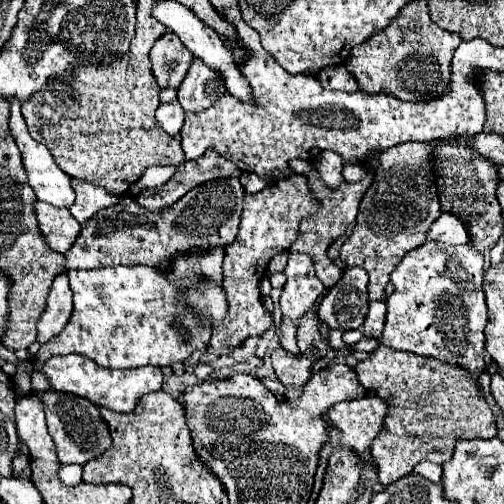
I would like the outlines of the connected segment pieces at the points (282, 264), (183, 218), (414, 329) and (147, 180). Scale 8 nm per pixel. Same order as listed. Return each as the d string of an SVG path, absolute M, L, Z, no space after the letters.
M288 250L276 254L269 263L267 273L272 274L284 271L287 264L288 256L289 256Z
M222 179L198 185L162 215L146 211L128 197L114 207L98 211L86 225L82 225L78 239L66 253L64 265L66 269L98 269L114 265L150 265L166 269L172 257L188 251L190 247L214 249L230 245L238 235L242 201L244 187L240 179Z
M426 241L406 253L390 273L394 293L386 299L386 327L382 345L456 363L478 377L484 371L486 301L482 289L484 257L472 245L438 245Z
M150 166L144 171L144 177L136 181L136 185L130 189L132 195L138 195L142 189L148 189L148 187L160 187L164 185L172 175L176 173L176 167L170 166Z

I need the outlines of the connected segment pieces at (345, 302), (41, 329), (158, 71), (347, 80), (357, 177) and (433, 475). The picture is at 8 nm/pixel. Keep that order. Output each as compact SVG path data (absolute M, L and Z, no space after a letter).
M348 267L342 279L324 295L318 317L332 329L358 329L368 313L368 273L362 267Z
M67 274L59 275L53 281L46 301L46 309L37 324L37 339L40 345L56 337L68 323L73 311L73 294Z
M174 33L162 35L150 51L152 75L160 89L178 89L186 71L190 69L194 55L174 37Z
M335 65L325 67L317 74L317 79L325 89L336 89L336 91L343 91L346 93L354 93L358 90L358 85L354 81L354 77L346 71L346 67Z
M344 165L342 175L346 181L356 183L356 181L362 181L366 177L366 169L362 165Z
M422 461L418 467L414 467L414 473L426 477L428 481L440 481L442 465L434 465L432 461Z

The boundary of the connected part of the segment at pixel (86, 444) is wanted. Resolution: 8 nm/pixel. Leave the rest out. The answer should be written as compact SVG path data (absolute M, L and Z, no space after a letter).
M54 389L34 391L34 395L44 405L48 431L56 443L56 453L58 453L60 463L84 465L84 463L100 457L106 449L110 449L110 445L112 445L110 429L106 427L106 421L100 417L100 409L94 403L86 401L84 397L72 395L72 393L58 393Z

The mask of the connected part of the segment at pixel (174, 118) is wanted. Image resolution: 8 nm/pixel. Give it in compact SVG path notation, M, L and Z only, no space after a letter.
M178 101L172 103L162 103L156 111L156 119L160 123L160 127L168 133L168 135L178 135L182 125L184 125L184 111L180 107Z

